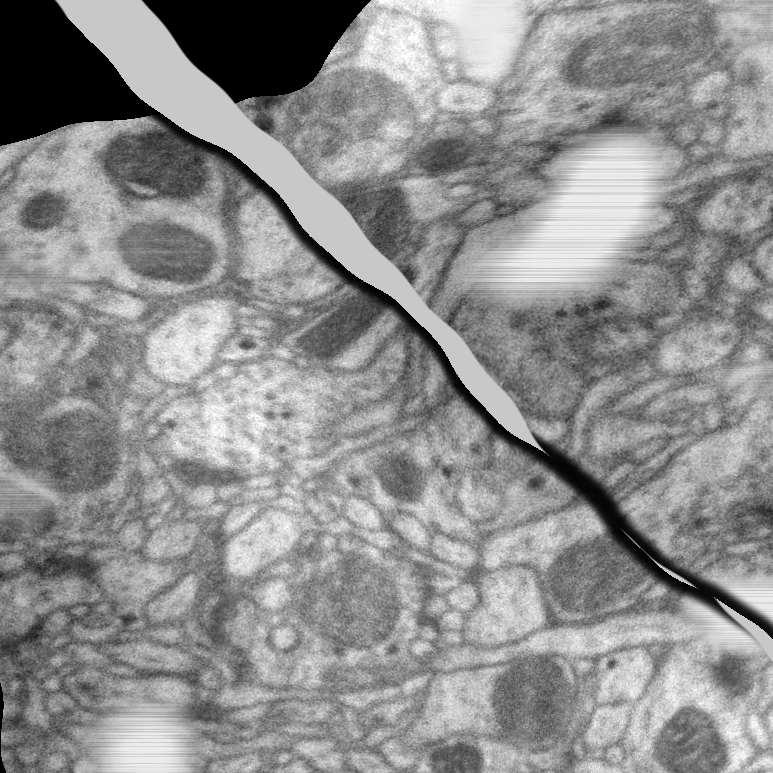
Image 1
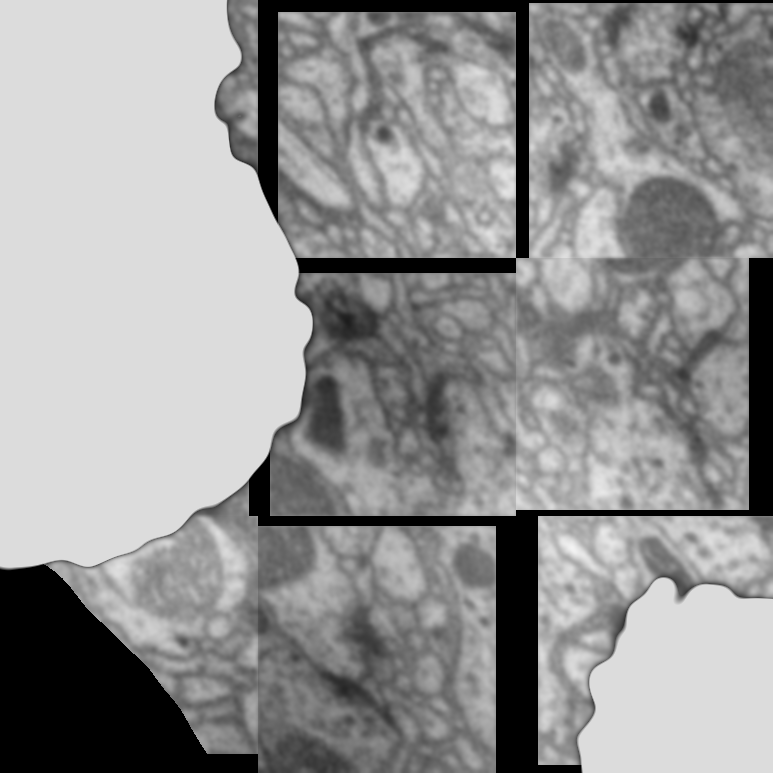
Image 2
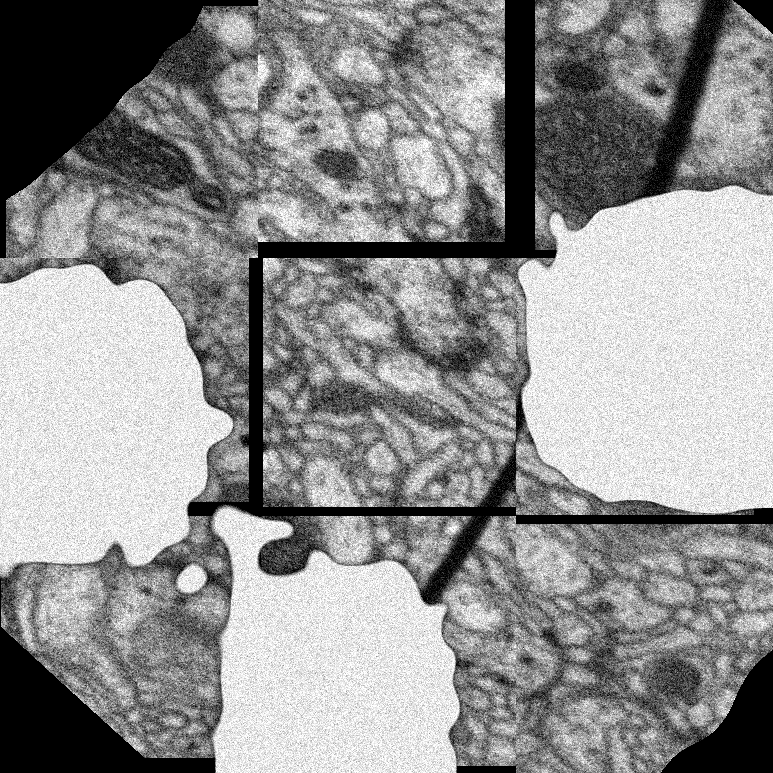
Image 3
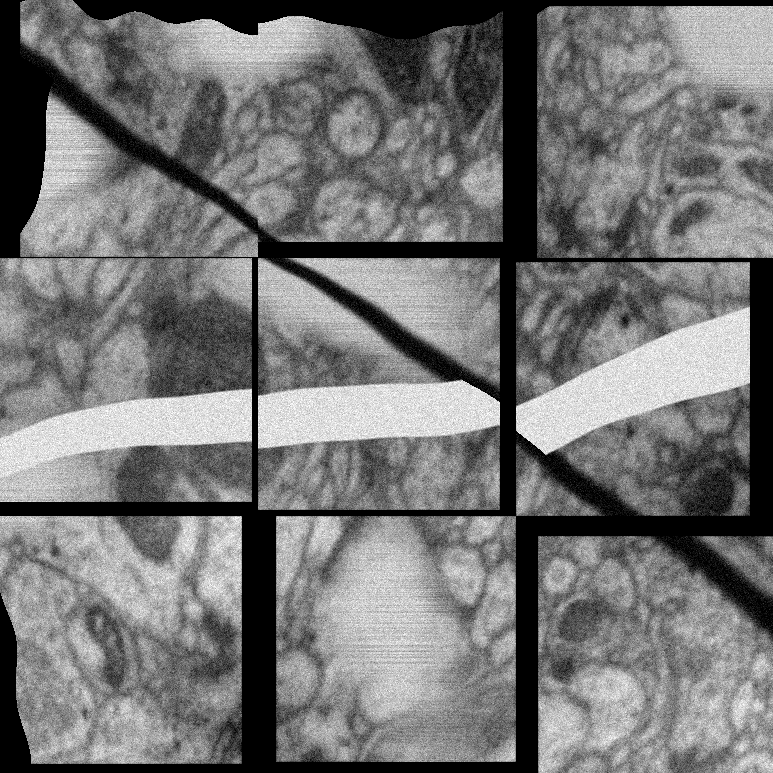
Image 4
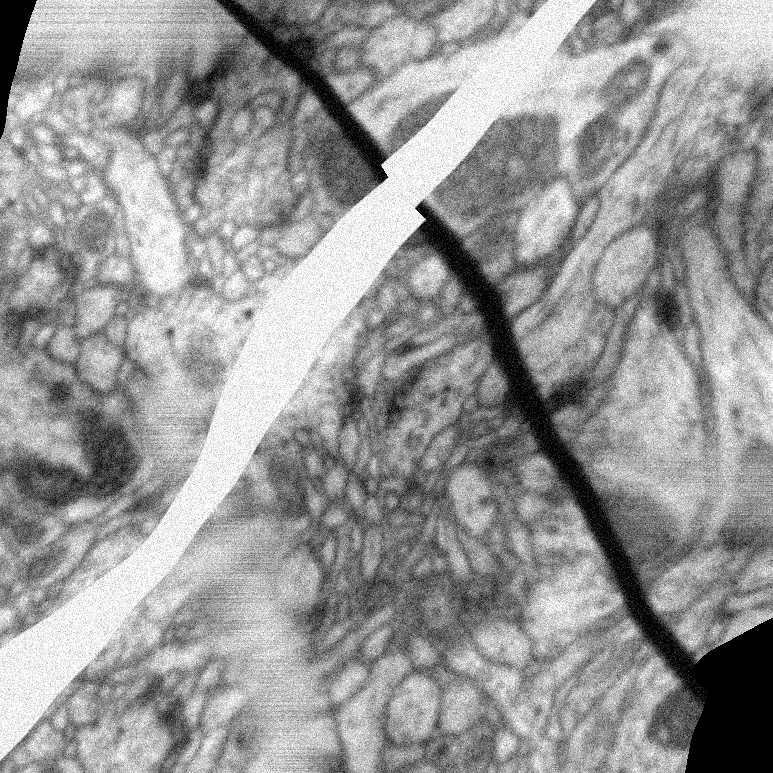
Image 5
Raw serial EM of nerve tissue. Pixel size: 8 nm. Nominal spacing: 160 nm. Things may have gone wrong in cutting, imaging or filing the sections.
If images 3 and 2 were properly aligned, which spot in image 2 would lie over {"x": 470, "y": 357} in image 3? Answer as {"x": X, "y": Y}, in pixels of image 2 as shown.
{"x": 446, "y": 365}

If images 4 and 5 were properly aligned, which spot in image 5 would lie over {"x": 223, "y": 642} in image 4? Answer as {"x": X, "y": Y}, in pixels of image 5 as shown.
{"x": 667, "y": 316}

